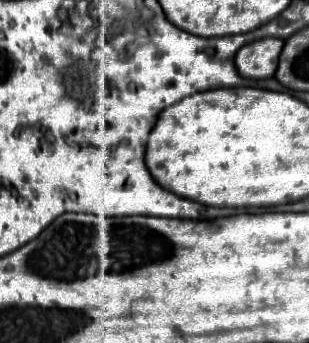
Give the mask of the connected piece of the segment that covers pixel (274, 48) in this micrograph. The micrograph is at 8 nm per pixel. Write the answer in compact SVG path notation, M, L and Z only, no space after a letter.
M258 39L236 53L236 69L246 79L268 79L276 71L276 59L284 47L282 39Z

